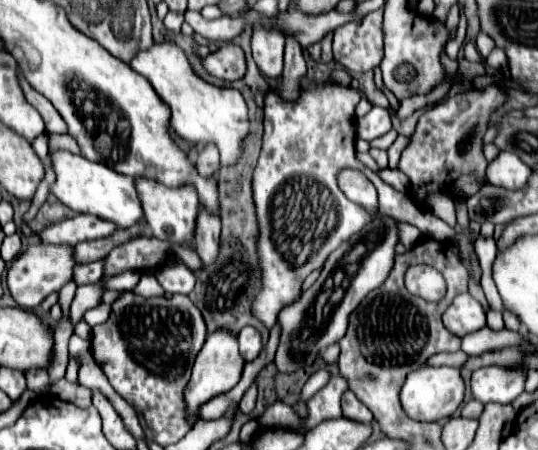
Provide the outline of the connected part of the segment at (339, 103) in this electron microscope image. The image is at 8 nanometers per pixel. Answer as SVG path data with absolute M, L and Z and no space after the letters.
M310 81L298 95L296 101L288 101L278 97L274 89L270 89L264 97L264 143L258 165L252 175L252 193L254 193L254 207L258 219L258 237L256 237L256 253L258 253L258 267L262 271L262 287L252 301L252 315L262 321L268 329L274 327L276 315L282 307L290 305L300 295L302 281L314 271L320 269L326 257L350 235L358 233L366 221L368 213L348 201L344 193L336 185L336 173L342 167L352 167L362 171L378 189L378 203L380 211L396 221L410 223L418 227L424 235L436 241L450 241L456 231L438 219L428 209L418 207L406 193L396 191L392 185L384 183L376 173L372 173L364 163L356 157L356 105L360 101L360 93L354 87L338 87L330 81Z

